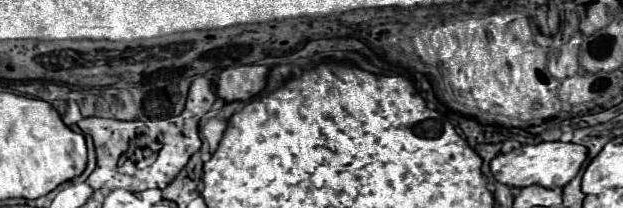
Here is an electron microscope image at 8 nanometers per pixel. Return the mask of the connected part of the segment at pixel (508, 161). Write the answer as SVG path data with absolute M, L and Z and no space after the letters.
M541 142L541 144L527 144L519 150L513 150L509 154L497 154L491 160L491 174L499 184L525 188L525 186L545 186L545 188L563 188L567 182L571 182L581 164L587 158L587 148L581 144L565 144L565 142Z

